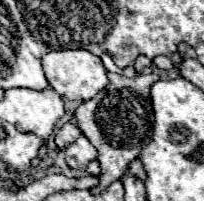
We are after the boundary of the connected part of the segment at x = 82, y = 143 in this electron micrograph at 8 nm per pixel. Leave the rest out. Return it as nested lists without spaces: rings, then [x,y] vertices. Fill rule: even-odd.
[[[80,135],[72,145],[64,149],[64,157],[72,169],[86,169],[86,165],[98,157],[98,151],[84,135]]]

